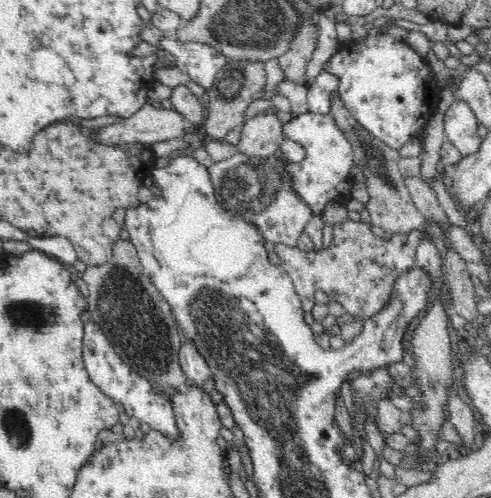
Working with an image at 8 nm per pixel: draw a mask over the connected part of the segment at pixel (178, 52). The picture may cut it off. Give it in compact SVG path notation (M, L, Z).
M174 34L162 38L160 45L174 56L175 67L205 88L206 94L217 80L218 72L227 64L225 55L218 49L198 42L181 42Z

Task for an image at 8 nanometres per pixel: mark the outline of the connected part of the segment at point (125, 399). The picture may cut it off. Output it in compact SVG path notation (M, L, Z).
M94 321L86 322L84 342L82 342L82 358L90 379L102 389L102 393L115 403L124 407L124 413L141 422L149 424L154 431L162 433L170 439L178 439L179 429L174 421L174 412L171 400L166 399L166 394L160 395L155 392L153 385L146 378L131 370L112 348L104 332Z

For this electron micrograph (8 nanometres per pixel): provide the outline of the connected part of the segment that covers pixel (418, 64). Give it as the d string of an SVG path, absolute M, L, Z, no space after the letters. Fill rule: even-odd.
M377 32L354 44L349 41L325 62L323 68L337 76L337 94L345 109L363 126L371 136L384 141L390 148L397 151L404 146L406 140L418 138L422 128L427 125L428 118L438 104L439 91L435 90L432 70L426 65L425 57L420 55L405 41L394 40L385 34Z

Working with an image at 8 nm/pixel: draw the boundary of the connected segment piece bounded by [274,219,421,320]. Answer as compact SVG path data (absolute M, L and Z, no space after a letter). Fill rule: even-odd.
M348 219L342 223L333 225L332 241L330 246L322 248L319 251L304 251L298 247L290 247L283 244L275 244L275 252L281 259L281 266L286 269L286 274L293 279L293 285L297 295L301 298L301 308L310 317L312 307L315 305L314 294L318 294L318 290L323 290L332 301L339 302L345 308L345 312L349 312L354 316L365 320L378 314L389 302L389 298L393 293L393 284L397 276L410 267L414 267L417 246L421 241L421 232L419 228L410 230L408 234L403 232L392 232L389 240L374 235L370 229L370 225L364 222L356 222Z

